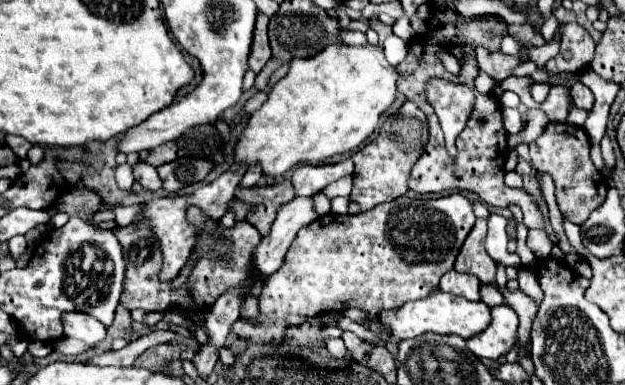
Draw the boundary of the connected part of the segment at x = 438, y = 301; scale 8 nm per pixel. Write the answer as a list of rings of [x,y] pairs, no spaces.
[[[438,289],[432,295],[428,295],[426,299],[406,303],[398,311],[386,311],[382,315],[382,321],[392,331],[392,337],[396,341],[414,339],[424,333],[460,335],[462,339],[470,339],[472,335],[478,335],[480,331],[484,331],[488,327],[488,323],[492,321],[492,315],[490,315],[490,307],[484,301],[468,301],[464,297],[456,297],[456,295],[450,295],[450,293],[444,293]]]

